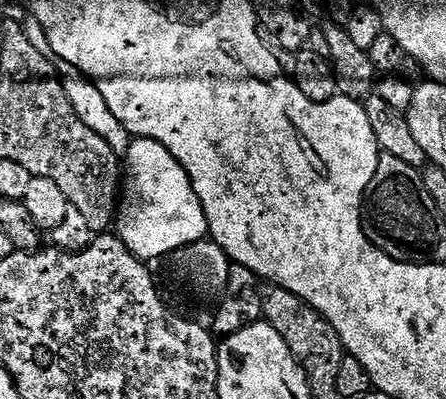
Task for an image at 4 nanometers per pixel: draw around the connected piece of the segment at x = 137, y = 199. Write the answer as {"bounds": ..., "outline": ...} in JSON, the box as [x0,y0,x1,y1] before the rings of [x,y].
{"bounds":[114,139,208,262],"outline":[[[133,139],[127,152],[122,156],[122,191],[118,197],[118,211],[114,221],[115,231],[120,240],[139,260],[153,262],[159,256],[171,257],[179,248],[190,246],[194,242],[208,236],[206,214],[202,210],[202,202],[198,202],[198,194],[194,194],[194,186],[186,174],[184,167],[162,146],[153,140]]]}

